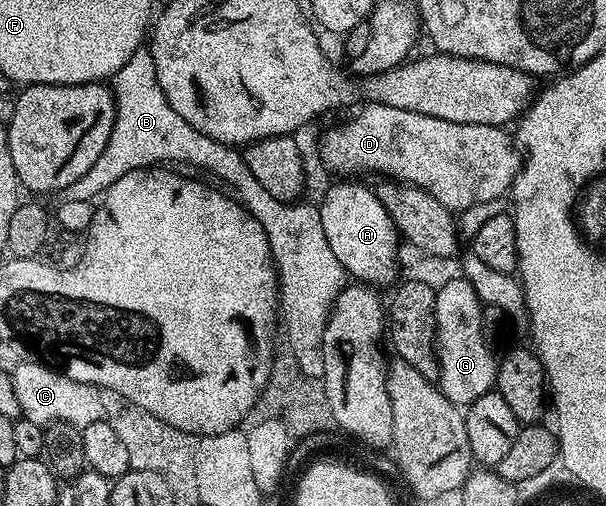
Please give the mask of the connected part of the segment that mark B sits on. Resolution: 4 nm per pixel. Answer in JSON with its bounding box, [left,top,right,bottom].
[63,49,346,329]

